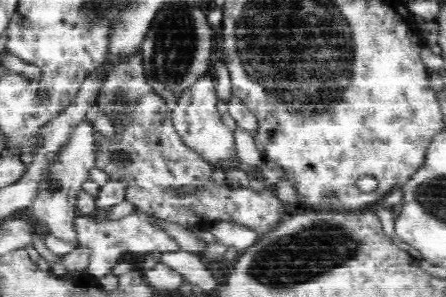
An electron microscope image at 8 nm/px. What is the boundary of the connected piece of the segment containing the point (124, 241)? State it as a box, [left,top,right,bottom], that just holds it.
[74,212,181,279]

